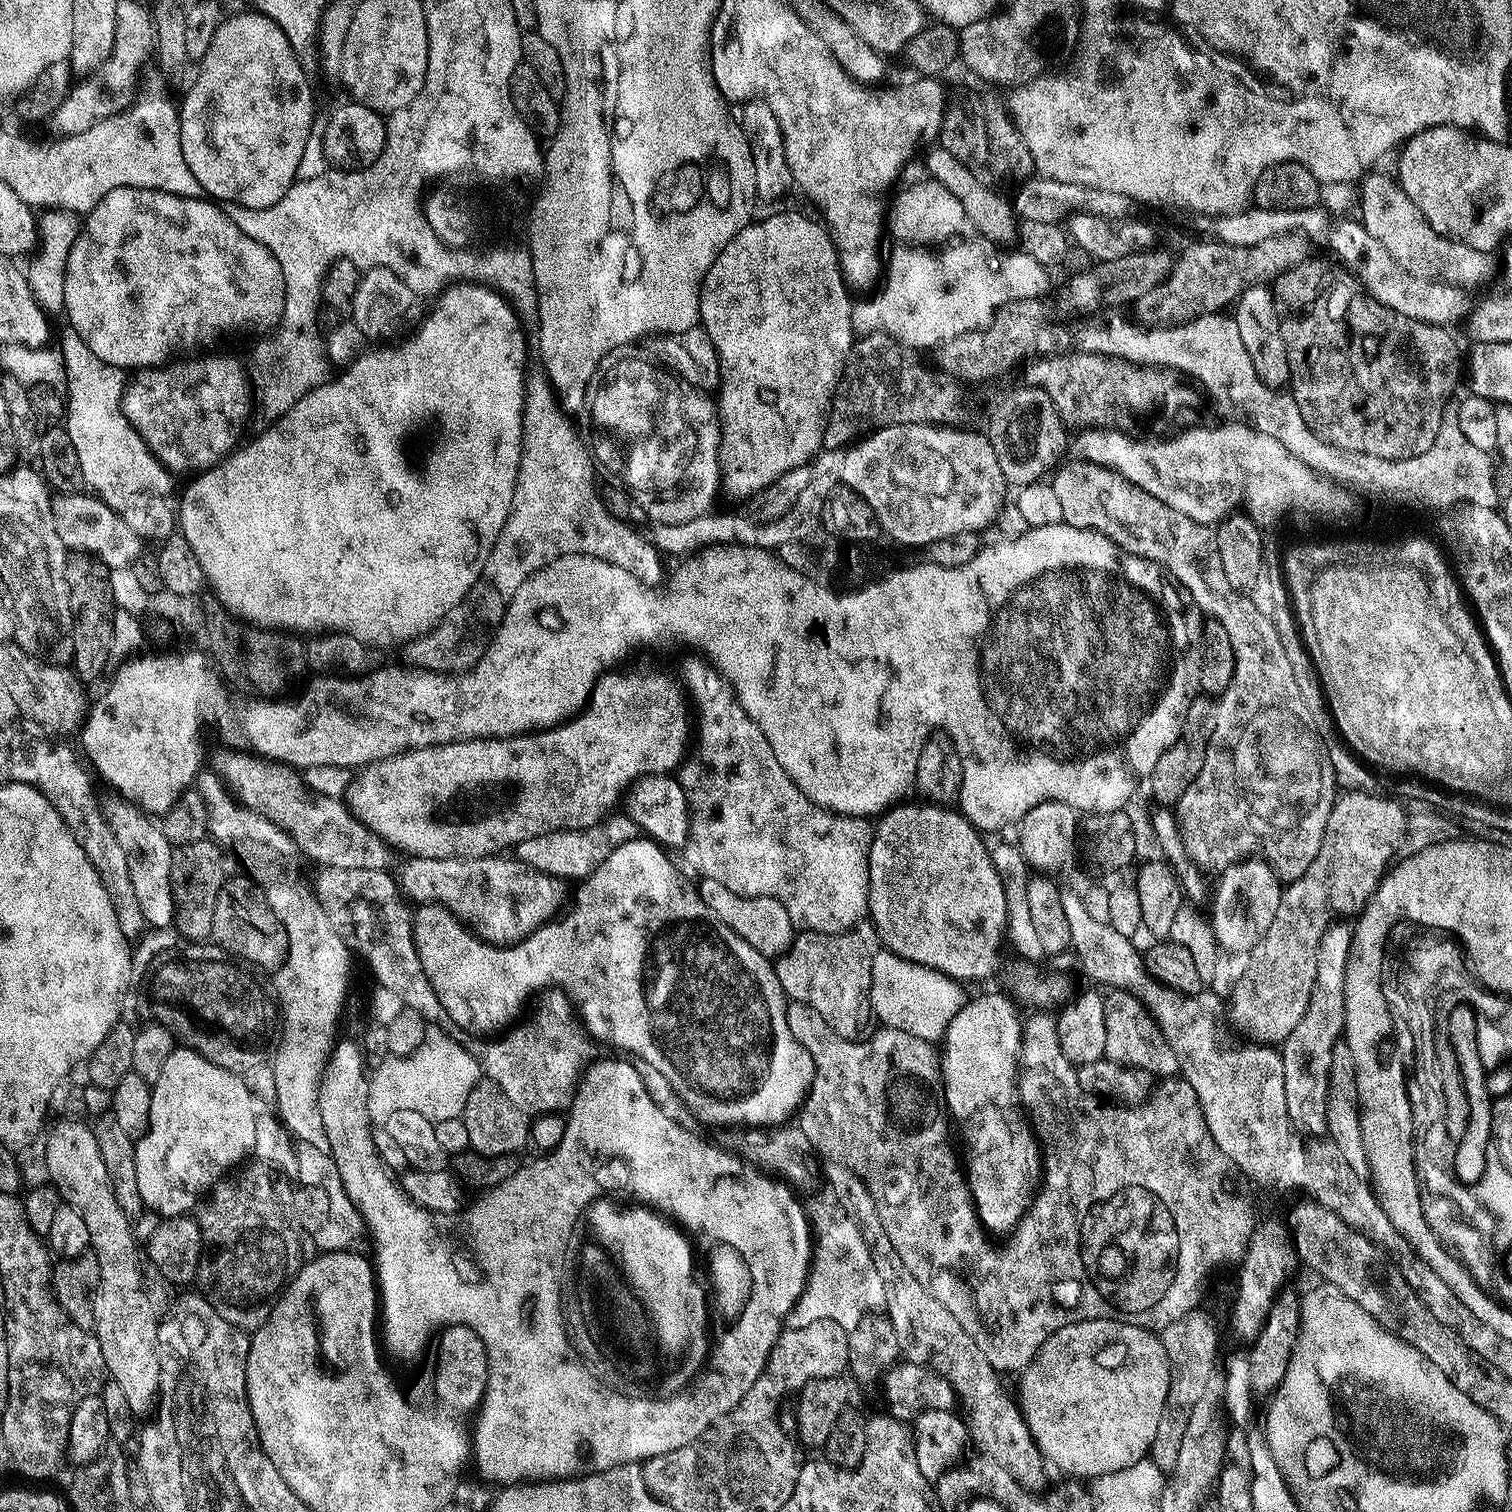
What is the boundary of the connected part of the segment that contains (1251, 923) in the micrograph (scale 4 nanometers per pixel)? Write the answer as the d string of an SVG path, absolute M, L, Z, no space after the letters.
M1249 858L1231 864L1219 873L1220 885L1215 885L1216 902L1212 908L1210 926L1217 943L1228 952L1247 954L1262 942L1274 914L1278 914L1282 881L1275 868L1263 858Z

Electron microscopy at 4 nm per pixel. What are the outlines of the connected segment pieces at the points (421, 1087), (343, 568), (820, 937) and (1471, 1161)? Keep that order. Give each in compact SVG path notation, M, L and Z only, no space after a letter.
M428 1026L421 1046L410 1057L412 1081L401 1088L388 1088L380 1096L385 1113L394 1110L414 1110L427 1120L439 1122L463 1117L470 1092L482 1079L480 1061L460 1045L457 1037L449 1036L441 1028Z
M472 282L472 284L460 283L449 283L436 296L438 300L436 316L429 318L428 324L422 324L417 327L411 333L411 335L413 334L412 340L401 339L399 342L389 343L392 344L389 348L376 348L373 352L366 352L367 350L361 351L356 359L339 373L341 376L337 380L336 377L329 379L327 384L318 386L313 392L303 393L295 406L285 416L271 421L267 425L269 428L257 440L250 441L245 448L243 446L239 447L236 451L225 456L219 464L201 471L195 477L197 480L185 490L184 497L180 500L180 506L178 505L179 531L186 538L186 542L190 542L190 550L194 550L194 554L198 554L198 562L202 562L202 570L204 571L204 579L207 587L211 589L217 599L228 607L229 612L261 627L287 630L292 634L305 634L304 632L316 632L315 634L343 632L344 635L353 636L358 642L368 644L372 648L387 650L387 648L396 648L399 644L406 643L407 640L412 640L412 642L419 641L420 637L432 631L443 620L446 614L450 614L450 610L454 610L454 606L458 606L458 602L462 602L462 598L466 598L466 594L470 589L484 576L484 564L487 562L490 550L494 546L494 542L506 522L508 511L512 508L514 486L516 485L518 470L520 469L520 455L524 449L524 405L526 403L524 370L529 367L530 363L524 358L524 340L519 340L518 338L516 319L508 312L509 308L502 307L500 300L492 297L492 289L489 292L482 292L480 282Z
M803 932L793 939L791 946L775 961L776 981L782 986L785 997L797 1004L805 1004L818 1014L842 1038L855 1040L873 1019L870 986L872 985L872 957L863 952L856 944L848 941L847 935L832 935L830 933Z
M1467 1005L1455 1007L1450 1029L1452 1032L1453 1043L1456 1048L1456 1060L1454 1062L1460 1066L1462 1078L1466 1081L1468 1091L1468 1119L1466 1120L1466 1128L1462 1133L1462 1140L1458 1142L1455 1150L1453 1167L1453 1172L1455 1173L1458 1182L1466 1186L1479 1183L1481 1177L1484 1176L1485 1167L1488 1164L1486 1146L1489 1144L1489 1138L1492 1136L1493 1099L1490 1093L1490 1086L1486 1077L1486 1071L1480 1060L1480 1054L1478 1052L1478 1038L1475 1033L1472 1013L1473 1012L1469 1010Z

